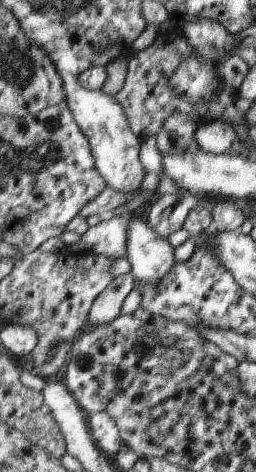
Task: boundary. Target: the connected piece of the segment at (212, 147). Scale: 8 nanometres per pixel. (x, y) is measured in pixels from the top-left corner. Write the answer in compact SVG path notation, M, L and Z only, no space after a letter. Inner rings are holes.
M212 120L197 127L194 140L204 153L232 155L240 150L233 128L224 121Z

